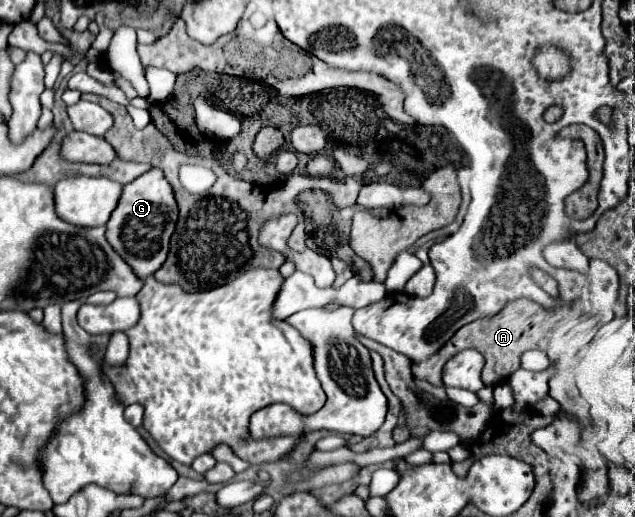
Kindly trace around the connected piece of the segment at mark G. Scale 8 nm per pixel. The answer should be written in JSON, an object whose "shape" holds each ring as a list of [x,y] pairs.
{"shape":[[[151,169],[123,187],[119,205],[107,221],[107,241],[133,267],[133,271],[145,279],[153,275],[167,259],[177,217],[179,207],[169,181],[161,169]]]}

